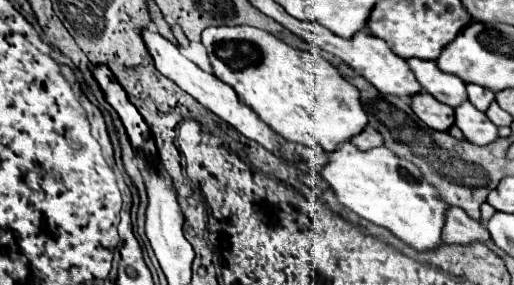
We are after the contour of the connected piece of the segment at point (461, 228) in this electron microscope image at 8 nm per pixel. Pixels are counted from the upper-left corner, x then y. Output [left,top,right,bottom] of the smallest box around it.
[444,206,490,246]

